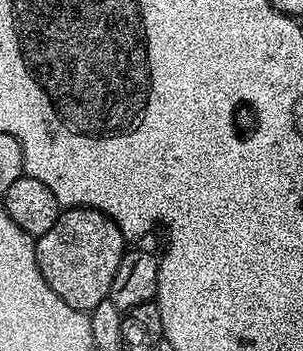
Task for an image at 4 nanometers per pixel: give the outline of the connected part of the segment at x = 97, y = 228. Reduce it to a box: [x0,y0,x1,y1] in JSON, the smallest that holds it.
[34,208,128,314]

